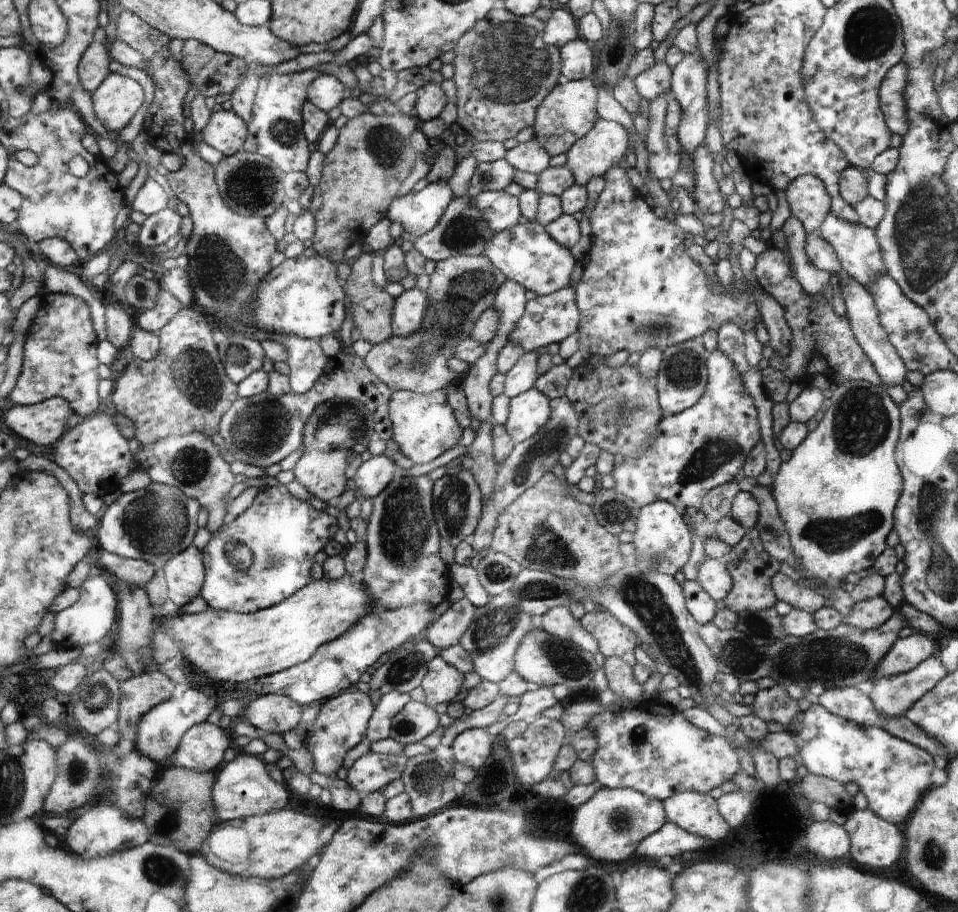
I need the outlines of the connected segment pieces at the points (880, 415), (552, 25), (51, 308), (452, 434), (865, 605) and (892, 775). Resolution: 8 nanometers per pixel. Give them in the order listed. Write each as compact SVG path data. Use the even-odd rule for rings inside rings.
M847 381L835 386L830 399L832 404L819 415L818 426L793 451L792 458L781 464L770 488L780 519L788 530L802 576L808 580L820 580L834 589L840 588L836 584L842 576L874 566L884 554L903 479L895 462L900 414L884 386Z
M566 10L554 11L552 17L546 23L546 32L543 34L543 42L547 46L558 48L568 45L580 38L578 22Z
M46 291L42 298L42 306L37 318L34 319L32 334L27 336L25 346L25 368L18 382L17 388L12 392L11 399L14 403L24 406L41 404L55 397L66 398L76 413L84 416L96 415L98 408L102 406L100 396L100 360L98 360L98 334L94 330L90 306L72 294L55 294Z
M395 391L391 394L388 404L391 421L392 439L414 465L430 463L441 454L461 442L462 424L454 414L447 399L447 392L414 393L411 391Z
M873 597L856 602L843 622L862 631L879 628L894 613L892 606L883 598Z
M805 704L800 727L796 733L800 743L799 752L809 773L839 781L844 785L848 782L855 782L868 799L868 809L874 811L879 818L886 819L888 823L902 824L914 810L918 802L918 792L924 794L926 790L933 787L931 780L935 766L933 756L924 751L922 747L895 738L894 735L888 734L883 729L856 725L847 719L832 715L821 705L811 704Z

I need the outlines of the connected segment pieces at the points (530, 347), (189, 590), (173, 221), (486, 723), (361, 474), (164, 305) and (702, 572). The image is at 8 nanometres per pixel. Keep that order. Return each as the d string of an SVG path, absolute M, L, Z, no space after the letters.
M567 285L556 293L538 296L527 302L524 315L515 325L515 330L510 334L509 339L518 342L526 353L531 351L539 353L550 344L559 344L566 337L577 332L580 318L575 302L575 288Z
M190 546L176 556L165 568L169 596L176 605L184 607L197 600L203 592L208 574L204 550Z
M166 208L148 217L143 224L140 242L146 246L146 250L153 250L181 233L184 218L178 212Z
M500 694L489 706L484 709L473 711L469 716L460 716L455 719L453 724L444 728L441 745L450 747L452 742L463 731L467 729L485 729L496 724L500 716L504 713L504 708L509 703L517 702L517 699L507 695Z
M372 456L368 462L358 466L355 473L351 473L351 480L365 499L374 499L392 482L395 470L395 462L386 456Z
M165 289L159 295L157 306L144 311L139 326L147 332L159 334L183 310L183 303Z
M709 557L700 566L696 581L715 602L724 599L733 586L731 575L725 566Z

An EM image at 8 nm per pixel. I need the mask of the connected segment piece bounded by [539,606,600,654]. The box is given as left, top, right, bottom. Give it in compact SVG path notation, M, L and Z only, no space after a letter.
M568 607L552 608L539 619L539 626L548 635L554 635L555 638L575 643L589 654L600 652L600 647L598 647L592 634L586 632L581 623L572 617Z

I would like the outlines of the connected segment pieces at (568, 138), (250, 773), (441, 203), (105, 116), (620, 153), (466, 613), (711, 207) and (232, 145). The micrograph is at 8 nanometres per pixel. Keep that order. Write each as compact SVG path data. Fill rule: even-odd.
M590 78L576 81L562 80L535 114L534 140L550 157L567 152L572 144L582 139L596 122L596 86Z
M243 751L238 752L236 758L220 772L220 778L216 782L216 806L226 822L272 812L284 808L286 804L288 804L288 790L284 786L274 784L274 780L268 776L264 764L258 757L243 756Z
M440 180L428 184L416 194L394 200L387 216L391 223L400 222L412 238L418 238L439 225L454 198L448 180Z
M117 73L111 74L93 98L100 121L115 135L121 134L132 123L147 100L138 80Z
M601 119L600 126L596 126L596 130L592 130L592 134L588 134L584 142L579 142L576 150L572 150L572 154L567 154L568 162L565 166L574 174L576 184L586 186L593 177L604 177L608 170L616 167L616 164L626 156L628 146L628 132L618 122Z
M466 599L452 603L450 608L426 630L426 640L436 649L446 649L459 643L470 626L475 607Z
M705 144L696 148L691 160L694 161L696 185L694 187L695 206L702 213L722 213L725 196L719 190L718 180L713 176L715 162Z
M220 111L202 131L203 142L221 151L225 157L236 155L246 144L249 128L236 112Z

